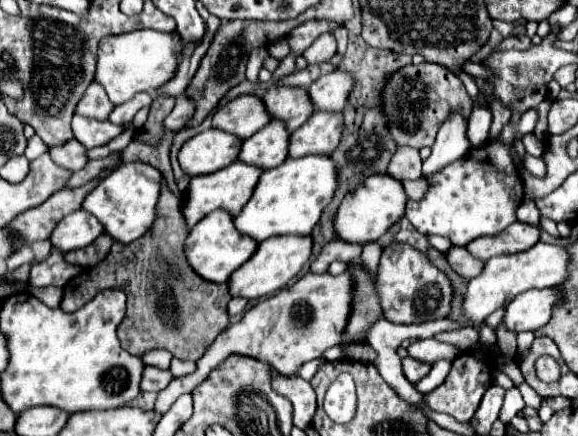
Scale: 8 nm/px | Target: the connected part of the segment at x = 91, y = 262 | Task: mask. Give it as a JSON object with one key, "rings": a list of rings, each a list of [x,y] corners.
{"rings":[[[104,233],[94,243],[90,243],[88,247],[82,247],[82,249],[76,249],[76,251],[68,251],[66,259],[72,265],[80,265],[84,269],[90,269],[90,267],[98,265],[108,255],[112,243],[114,243],[114,239]]]}

